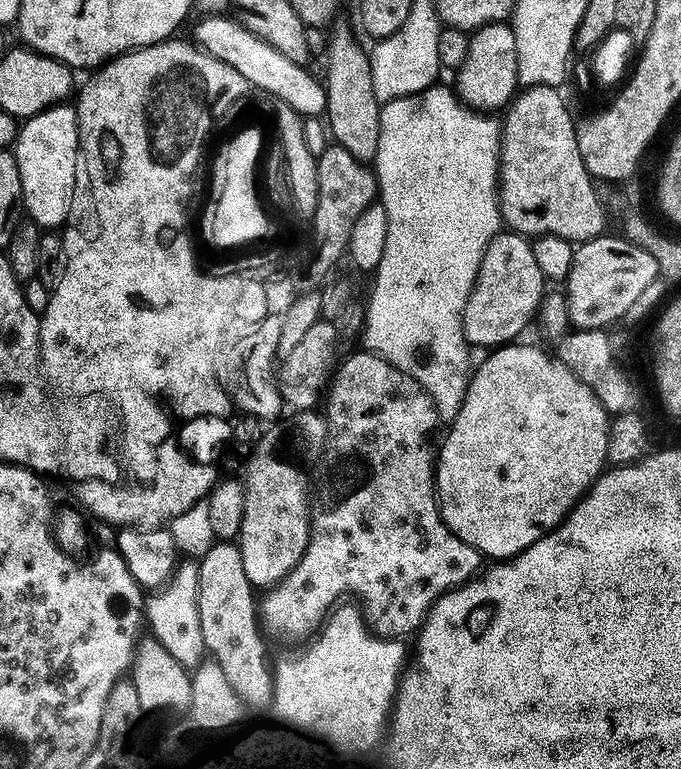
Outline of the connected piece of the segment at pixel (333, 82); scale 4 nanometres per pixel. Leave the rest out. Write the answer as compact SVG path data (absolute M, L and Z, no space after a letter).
M346 26L340 27L334 34L334 38L329 41L330 58L328 60L328 89L329 105L331 115L348 116L354 112L354 126L362 129L362 134L354 138L352 145L353 156L363 162L371 163L376 156L378 142L382 132L382 121L380 118L381 105L376 100L374 92L373 72L371 55L364 50L354 38L353 32Z

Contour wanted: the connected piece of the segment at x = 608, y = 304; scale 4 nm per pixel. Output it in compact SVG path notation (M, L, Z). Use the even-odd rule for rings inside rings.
M616 238L608 240L590 240L576 248L574 264L566 281L566 295L572 318L581 329L611 329L614 324L626 321L627 315L633 309L634 302L638 301L650 284L661 279L660 263L626 239Z

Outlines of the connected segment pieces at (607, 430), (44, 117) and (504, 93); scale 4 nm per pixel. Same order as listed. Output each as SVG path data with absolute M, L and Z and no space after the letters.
M504 346L499 349L484 365L479 365L478 371L473 375L471 384L468 385L468 396L464 400L462 410L458 414L458 418L451 421L450 427L452 428L448 432L448 437L444 440L444 449L439 449L438 452L438 463L436 465L436 490L438 493L438 503L440 505L440 514L444 518L444 525L453 532L453 534L459 538L462 542L466 542L466 546L474 546L474 550L478 550L481 556L487 558L492 562L507 562L509 560L515 560L517 556L522 555L526 550L533 548L539 540L543 540L545 536L550 532L556 531L561 524L564 523L568 518L568 513L588 495L593 484L600 479L601 476L605 475L606 467L609 463L608 458L608 447L612 441L612 425L610 423L610 415L607 409L604 408L602 402L596 397L590 385L584 383L583 380L579 379L575 371L571 371L566 363L555 360L552 356L547 356L544 352L539 352L536 348L516 348L520 346Z
M59 106L45 110L30 119L19 129L14 155L18 170L22 174L22 208L27 215L40 212L31 219L33 225L41 229L45 224L54 224L58 230L73 219L75 198L78 195L78 177L82 172L80 151L80 118L75 107Z
M509 23L488 24L471 39L471 50L467 62L459 69L457 93L464 103L473 111L483 113L495 112L509 107L519 91L518 66L520 57L516 32Z

